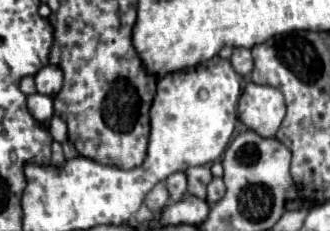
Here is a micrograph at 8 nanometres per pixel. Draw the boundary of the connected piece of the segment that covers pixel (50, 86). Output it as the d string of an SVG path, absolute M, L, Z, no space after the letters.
M55 65L43 67L35 75L35 87L37 87L37 93L55 97L63 87L63 71L59 67L55 67Z

